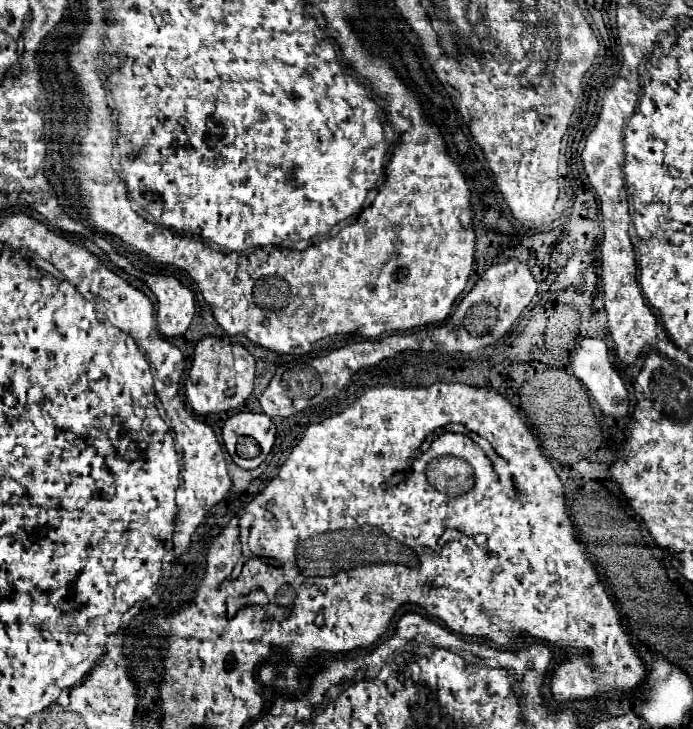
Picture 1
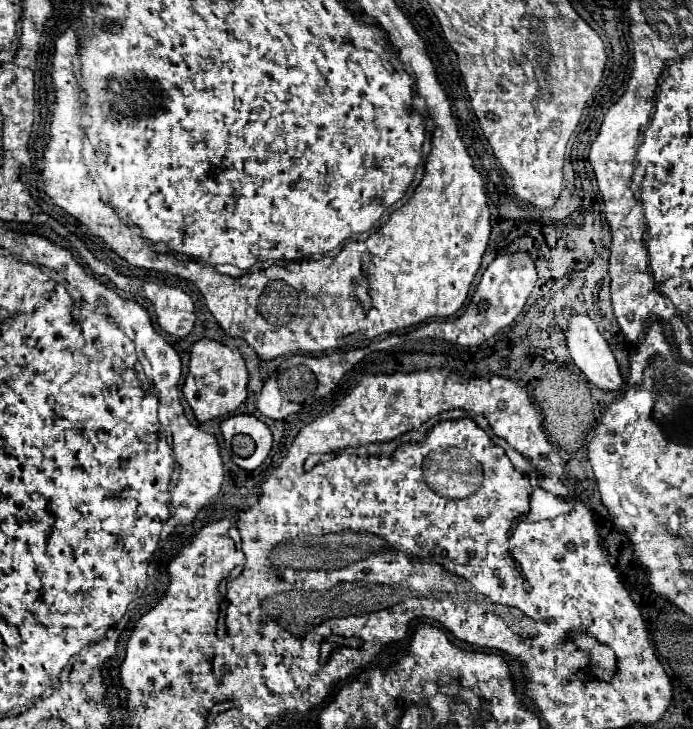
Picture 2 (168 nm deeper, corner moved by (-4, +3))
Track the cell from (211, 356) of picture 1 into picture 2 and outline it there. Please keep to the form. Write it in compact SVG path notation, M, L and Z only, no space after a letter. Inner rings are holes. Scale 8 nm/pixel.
M202 338L190 350L190 368L184 382L184 398L198 422L208 422L218 416L234 412L248 396L248 368L238 348L228 348L216 340Z

